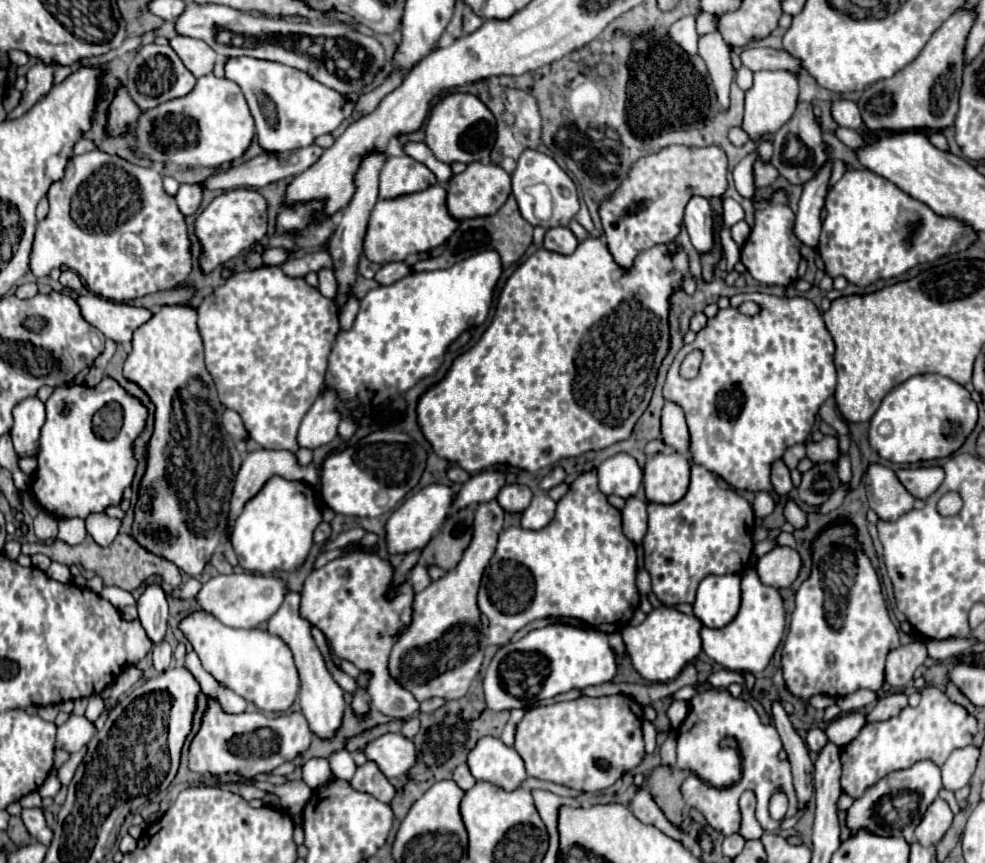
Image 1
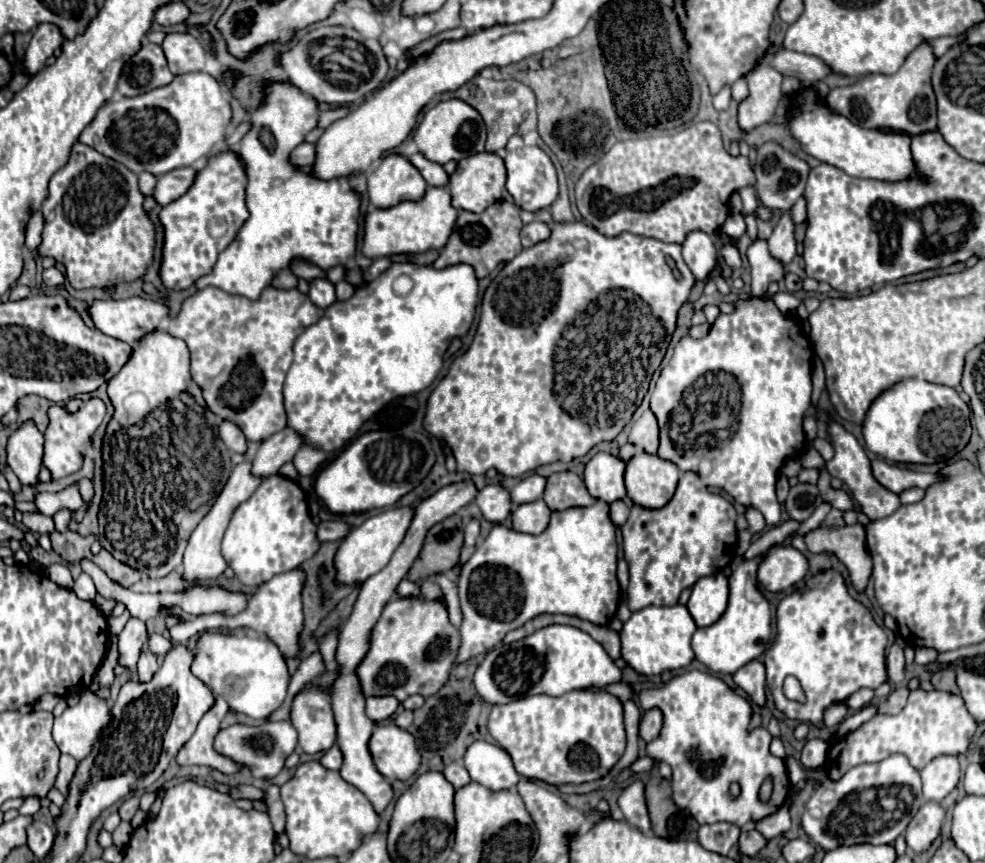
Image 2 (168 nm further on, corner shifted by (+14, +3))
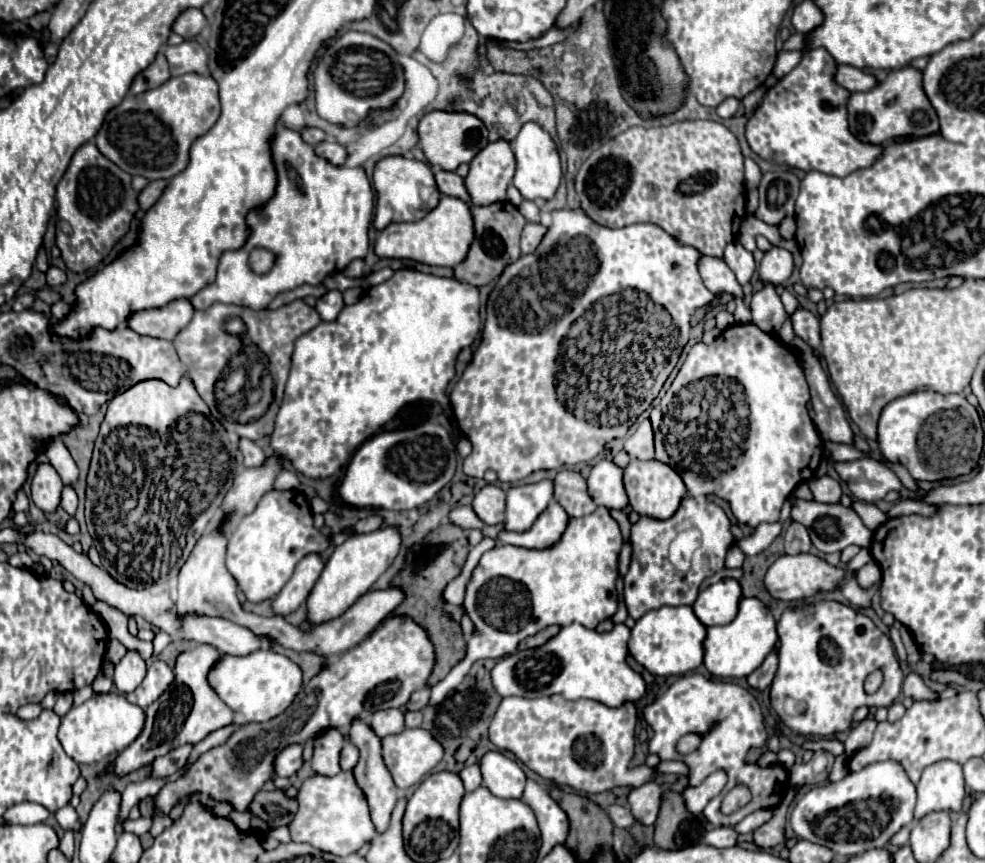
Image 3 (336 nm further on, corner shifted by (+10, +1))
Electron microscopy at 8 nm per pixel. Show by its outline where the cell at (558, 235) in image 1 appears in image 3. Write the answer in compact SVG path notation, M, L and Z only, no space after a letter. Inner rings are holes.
M526 223L522 231L522 253L532 253L546 235L546 227L540 223Z

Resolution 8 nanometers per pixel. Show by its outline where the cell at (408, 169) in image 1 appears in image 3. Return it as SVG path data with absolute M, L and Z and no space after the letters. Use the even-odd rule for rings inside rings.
M384 157L376 163L371 181L376 196L374 227L378 231L394 221L418 221L426 213L430 213L440 201L440 191L436 187L430 167L416 159Z

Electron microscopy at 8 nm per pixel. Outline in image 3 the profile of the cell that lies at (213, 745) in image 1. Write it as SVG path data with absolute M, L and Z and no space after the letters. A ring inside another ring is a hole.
M300 743L286 745L274 759L274 775L290 777L300 769L300 765L302 765L302 745Z

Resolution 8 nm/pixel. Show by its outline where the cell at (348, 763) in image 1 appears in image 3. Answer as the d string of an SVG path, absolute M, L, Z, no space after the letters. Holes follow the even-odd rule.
M346 743L340 753L340 767L344 771L350 771L350 769L354 769L356 763L358 763L358 749L352 743Z

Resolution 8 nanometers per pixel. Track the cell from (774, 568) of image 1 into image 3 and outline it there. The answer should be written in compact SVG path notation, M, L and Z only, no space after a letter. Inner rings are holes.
M800 553L800 555L780 555L768 569L766 573L766 589L774 599L780 601L798 601L804 597L814 595L816 591L824 589L836 589L844 577L844 571L840 567L834 567L820 557L812 553Z

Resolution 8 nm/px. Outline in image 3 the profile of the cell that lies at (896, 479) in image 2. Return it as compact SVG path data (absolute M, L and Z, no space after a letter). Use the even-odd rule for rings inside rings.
M860 459L854 463L836 463L836 471L848 483L850 493L860 501L884 499L888 491L900 491L900 479L874 459Z

